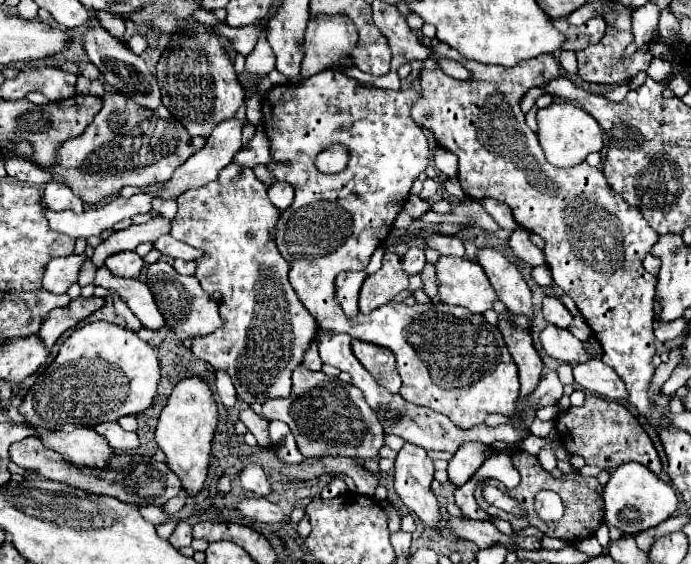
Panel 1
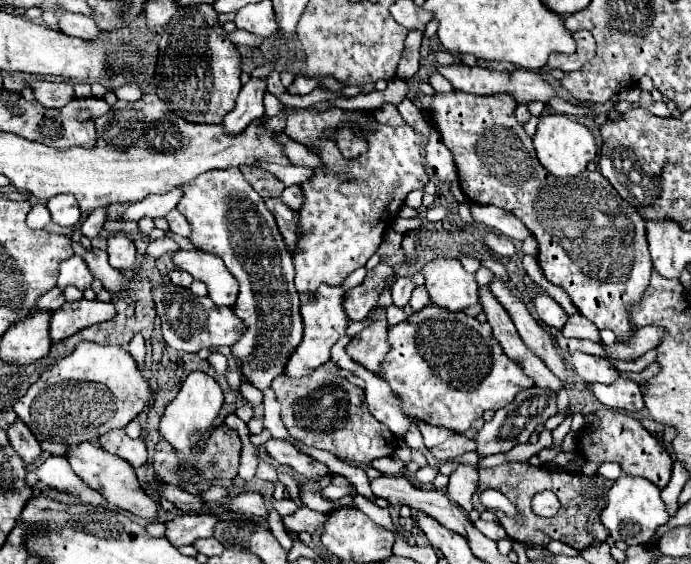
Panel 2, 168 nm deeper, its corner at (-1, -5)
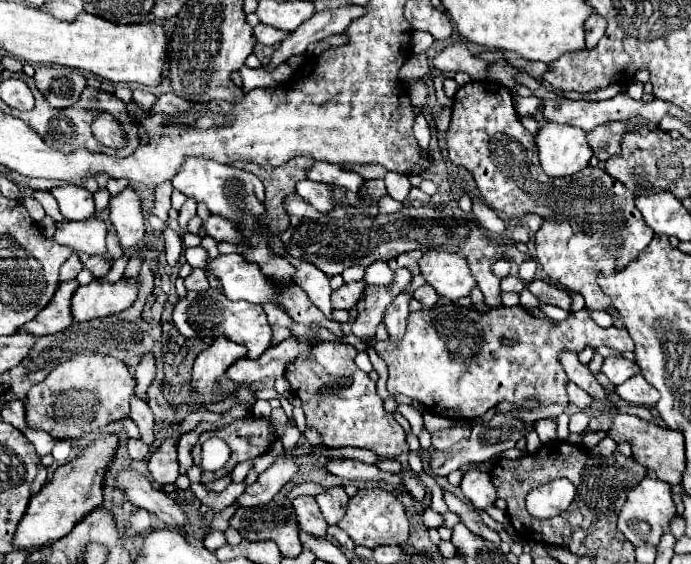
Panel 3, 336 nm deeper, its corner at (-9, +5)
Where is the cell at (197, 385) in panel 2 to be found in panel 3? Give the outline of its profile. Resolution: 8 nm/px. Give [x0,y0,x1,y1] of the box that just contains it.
[192,336,246,394]

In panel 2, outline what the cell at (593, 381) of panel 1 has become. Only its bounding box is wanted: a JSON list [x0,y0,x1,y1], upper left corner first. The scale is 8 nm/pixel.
[588,378,644,412]

